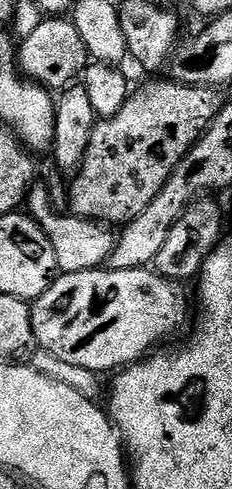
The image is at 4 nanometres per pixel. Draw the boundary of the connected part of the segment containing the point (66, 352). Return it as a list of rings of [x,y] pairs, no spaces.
[[[100,267],[76,273],[59,273],[51,286],[31,305],[36,346],[49,355],[57,355],[73,367],[85,367],[100,375],[130,367],[146,358],[159,337],[171,337],[187,321],[187,293],[182,284],[160,277],[146,269]]]

